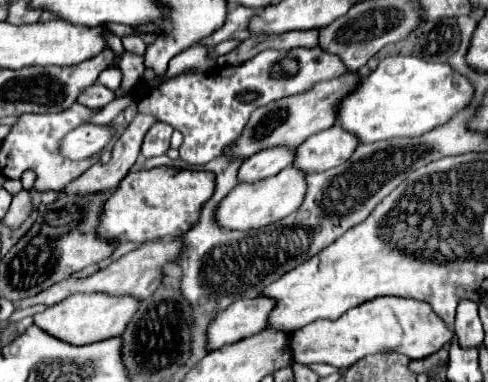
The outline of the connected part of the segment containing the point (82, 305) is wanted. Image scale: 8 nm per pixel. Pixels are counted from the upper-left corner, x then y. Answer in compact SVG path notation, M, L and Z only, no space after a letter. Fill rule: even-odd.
M75 294L55 306L49 306L45 312L35 314L33 320L37 328L55 336L57 340L83 346L83 344L93 344L93 342L119 336L119 332L123 332L123 328L127 326L127 320L133 316L137 306L139 302L129 296L117 298L117 296L107 296L107 294Z

